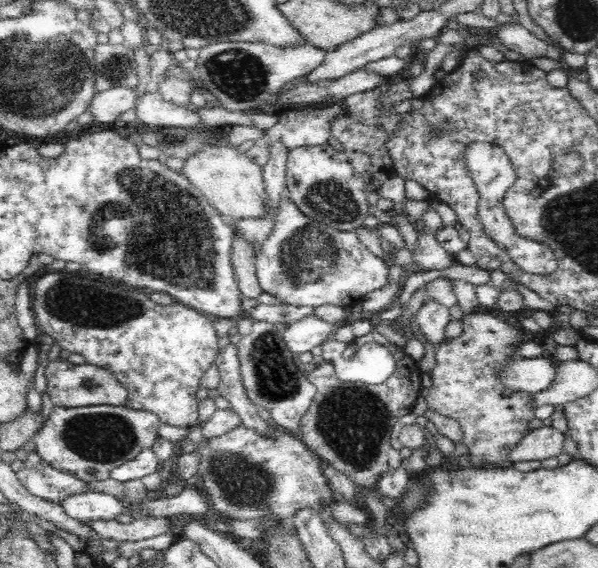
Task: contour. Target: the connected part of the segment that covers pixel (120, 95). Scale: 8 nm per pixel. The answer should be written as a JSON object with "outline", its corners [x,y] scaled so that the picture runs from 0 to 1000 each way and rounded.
{"outline":[[[196,153],[164,162],[147,190],[156,204],[156,220],[196,217],[209,195],[224,190],[229,174],[227,155]]]}

